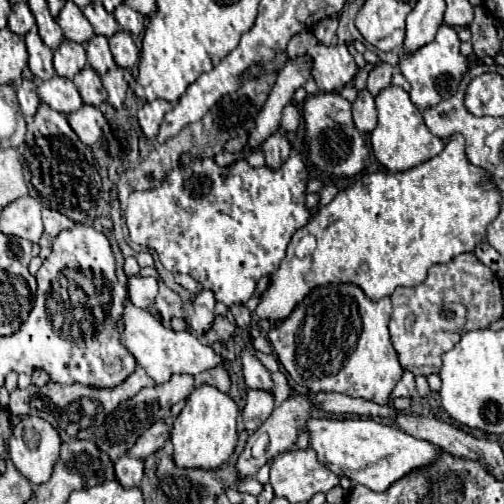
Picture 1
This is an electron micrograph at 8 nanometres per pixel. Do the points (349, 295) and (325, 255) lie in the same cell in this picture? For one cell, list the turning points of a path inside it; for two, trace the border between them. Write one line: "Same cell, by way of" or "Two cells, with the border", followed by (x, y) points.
Two cells, with the border (313, 289), (321, 285), (351, 282), (360, 286), (370, 300), (376, 301)

